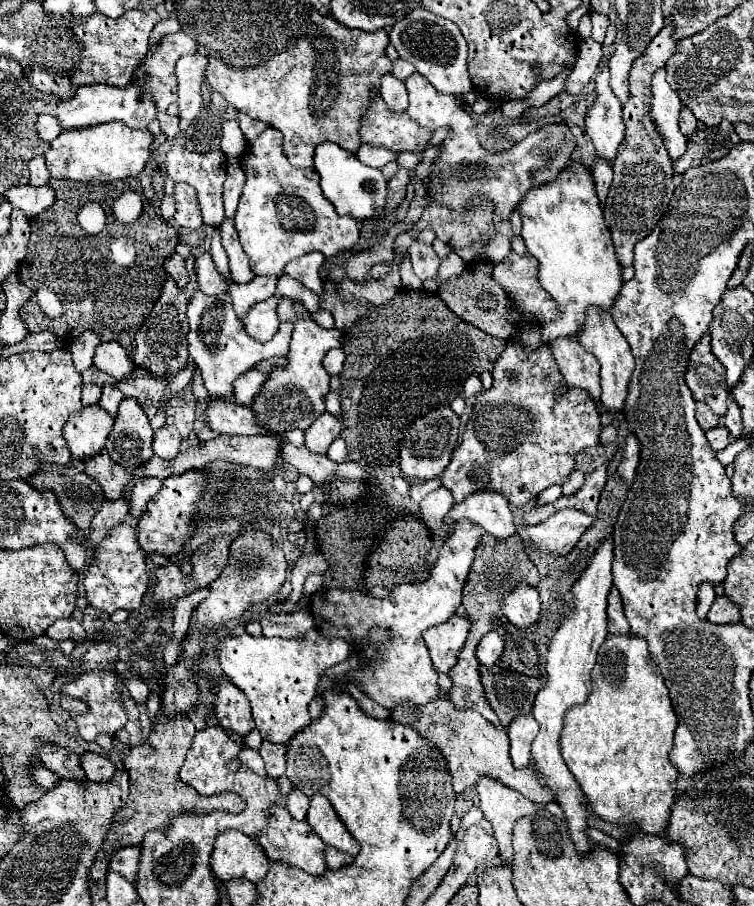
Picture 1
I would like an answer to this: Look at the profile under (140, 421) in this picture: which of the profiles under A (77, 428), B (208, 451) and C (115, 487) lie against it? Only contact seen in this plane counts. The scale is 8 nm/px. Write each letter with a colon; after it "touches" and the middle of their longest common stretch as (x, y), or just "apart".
A: touches (108, 433)
B: touches (143, 464)
C: touches (116, 462)

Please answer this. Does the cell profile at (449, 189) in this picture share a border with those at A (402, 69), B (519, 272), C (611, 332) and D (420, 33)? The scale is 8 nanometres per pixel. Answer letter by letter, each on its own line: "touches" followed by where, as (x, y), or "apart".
A: touches (408, 76)
B: apart
C: apart
D: touches (434, 87)

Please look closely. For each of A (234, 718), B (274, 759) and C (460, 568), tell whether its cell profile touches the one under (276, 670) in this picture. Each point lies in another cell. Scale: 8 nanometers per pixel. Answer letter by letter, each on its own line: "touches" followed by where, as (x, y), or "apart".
A: touches (245, 697)
B: touches (275, 742)
C: touches (335, 637)

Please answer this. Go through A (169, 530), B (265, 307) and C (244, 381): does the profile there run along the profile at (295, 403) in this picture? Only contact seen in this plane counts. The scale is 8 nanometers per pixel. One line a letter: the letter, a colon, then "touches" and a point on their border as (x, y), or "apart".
A: apart
B: touches (276, 309)
C: touches (268, 378)

